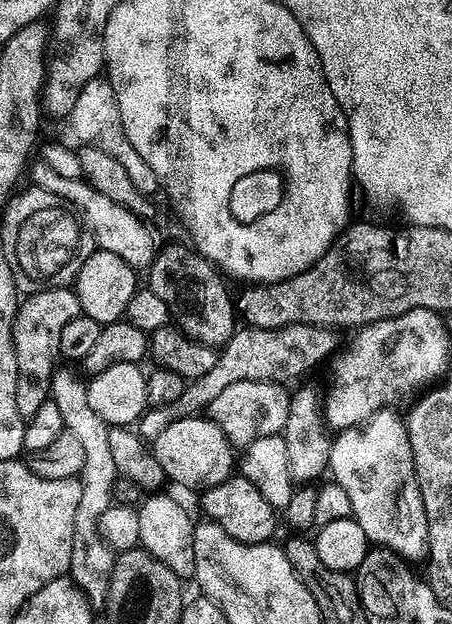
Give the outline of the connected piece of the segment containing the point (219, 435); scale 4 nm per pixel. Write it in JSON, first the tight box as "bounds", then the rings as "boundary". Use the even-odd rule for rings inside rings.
{"bounds":[150,415,238,491],"boundary":[[[204,415],[178,419],[178,422],[180,425],[170,423],[150,445],[152,456],[162,467],[169,482],[173,481],[184,489],[203,491],[210,487],[218,487],[228,477],[233,476],[238,457],[233,446],[228,444],[228,437],[222,431],[222,427],[218,427]]]}

